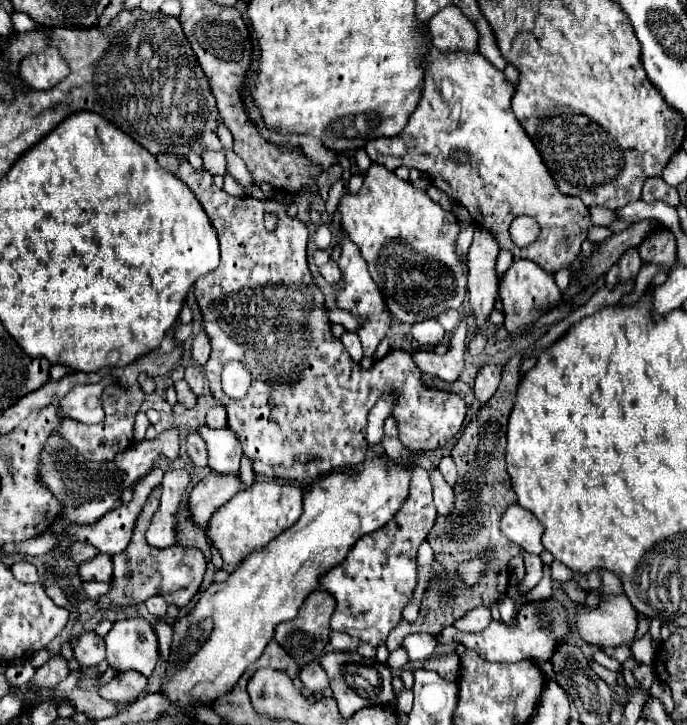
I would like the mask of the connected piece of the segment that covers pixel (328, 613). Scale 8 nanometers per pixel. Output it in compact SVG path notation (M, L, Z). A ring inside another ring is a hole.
M314 590L304 600L304 604L300 606L298 616L294 620L278 624L274 640L298 662L306 662L308 658L318 658L324 652L324 648L326 648L326 644L330 640L330 632L332 632L330 630L330 618L332 618L334 610L336 610L336 600L332 600L330 592Z

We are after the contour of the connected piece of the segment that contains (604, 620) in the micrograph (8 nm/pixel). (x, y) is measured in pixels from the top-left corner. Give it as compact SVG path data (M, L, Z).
M626 594L602 600L592 612L586 612L582 606L578 606L578 632L588 644L600 648L616 648L622 644L632 646L636 640L636 624L638 612L632 608Z

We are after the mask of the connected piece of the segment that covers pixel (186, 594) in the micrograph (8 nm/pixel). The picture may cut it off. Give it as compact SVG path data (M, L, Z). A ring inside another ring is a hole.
M160 486L154 488L136 522L136 530L132 536L132 544L120 556L114 556L114 586L112 590L100 598L100 606L130 606L146 602L150 596L160 594L168 604L184 608L200 590L204 572L206 572L206 556L194 546L170 546L170 548L152 548L144 540L144 532L148 529L150 520L160 504L162 490Z

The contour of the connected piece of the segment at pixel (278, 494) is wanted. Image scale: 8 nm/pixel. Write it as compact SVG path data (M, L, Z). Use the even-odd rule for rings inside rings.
M268 480L268 482L254 482L252 486L240 490L236 496L232 496L224 506L218 508L218 512L214 512L206 532L210 534L214 546L220 550L224 564L228 566L238 566L248 554L252 554L254 550L262 550L268 546L270 540L274 540L278 534L282 534L286 528L290 528L302 514L302 488L298 484L282 484Z

